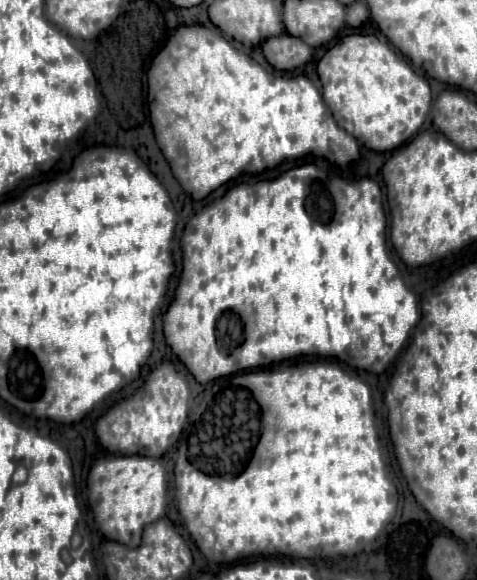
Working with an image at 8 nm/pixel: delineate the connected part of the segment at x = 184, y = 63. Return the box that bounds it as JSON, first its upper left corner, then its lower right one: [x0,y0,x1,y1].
[147,25,359,199]

